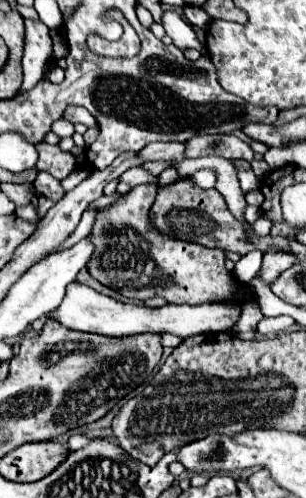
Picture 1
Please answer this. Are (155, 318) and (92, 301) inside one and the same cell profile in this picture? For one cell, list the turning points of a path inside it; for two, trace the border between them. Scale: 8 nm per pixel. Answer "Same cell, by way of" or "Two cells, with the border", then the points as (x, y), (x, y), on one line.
Same cell, by way of (124, 317)

